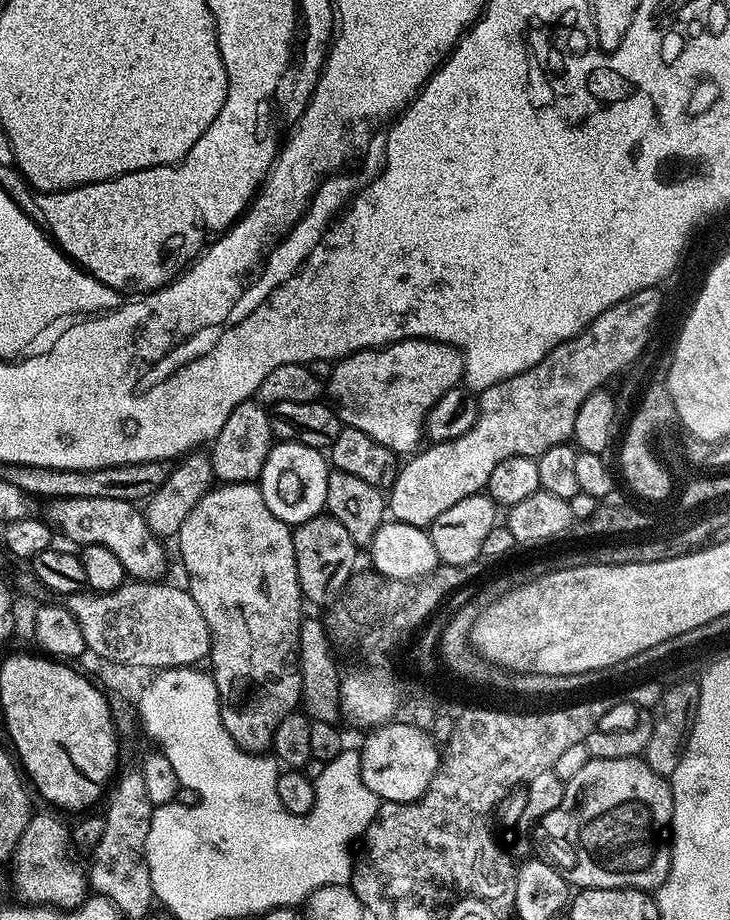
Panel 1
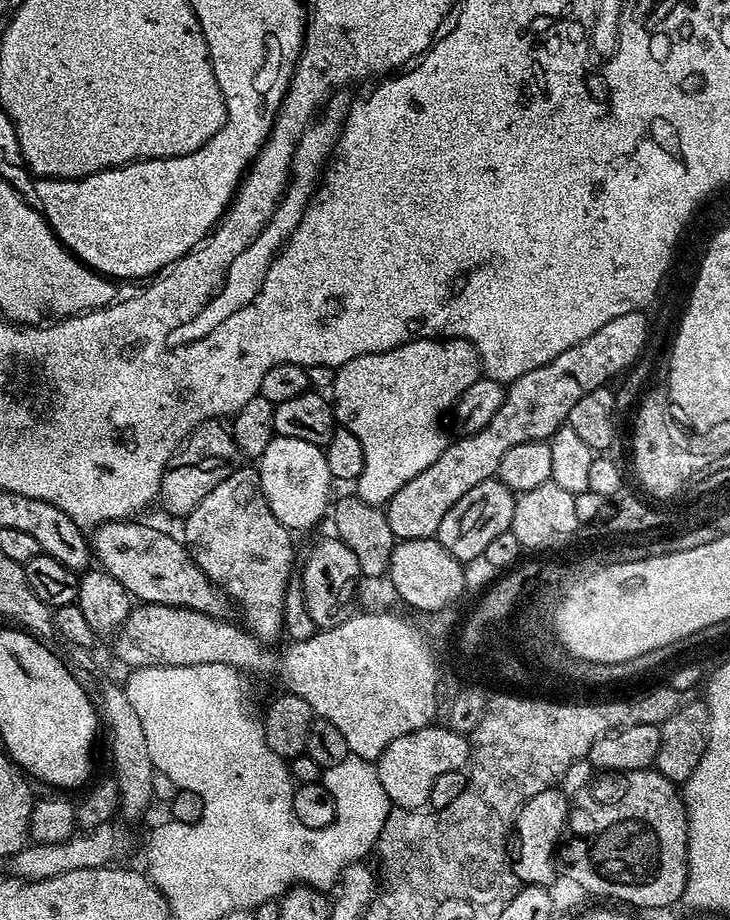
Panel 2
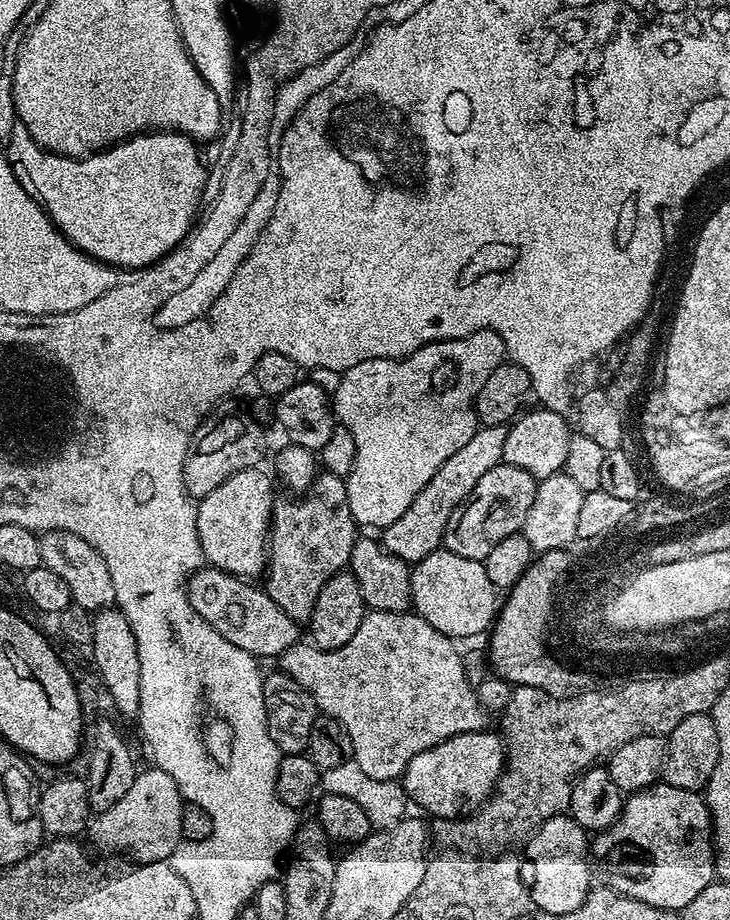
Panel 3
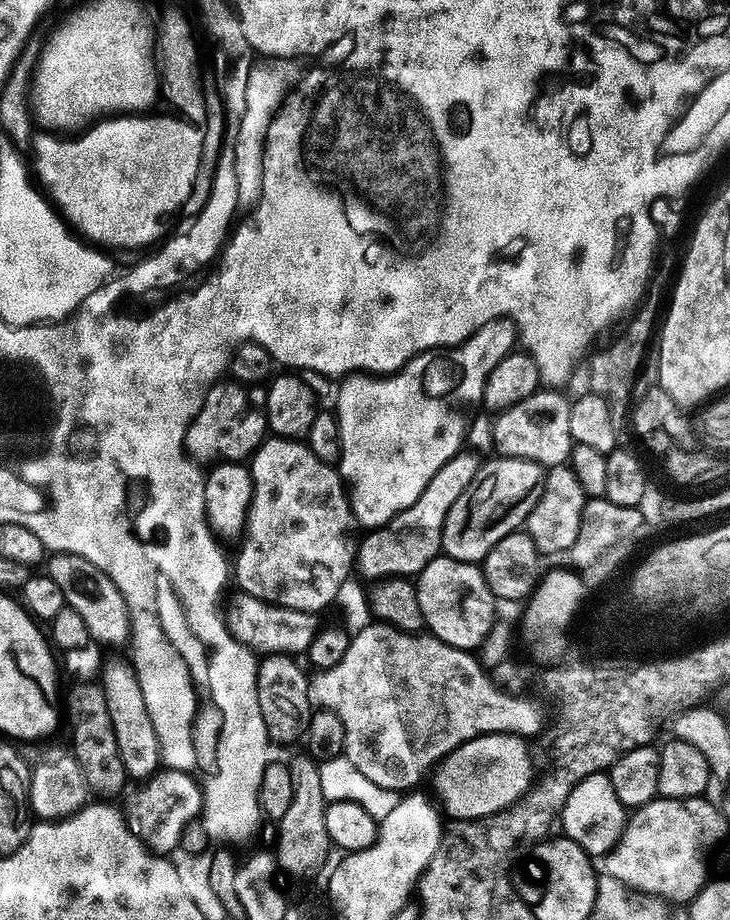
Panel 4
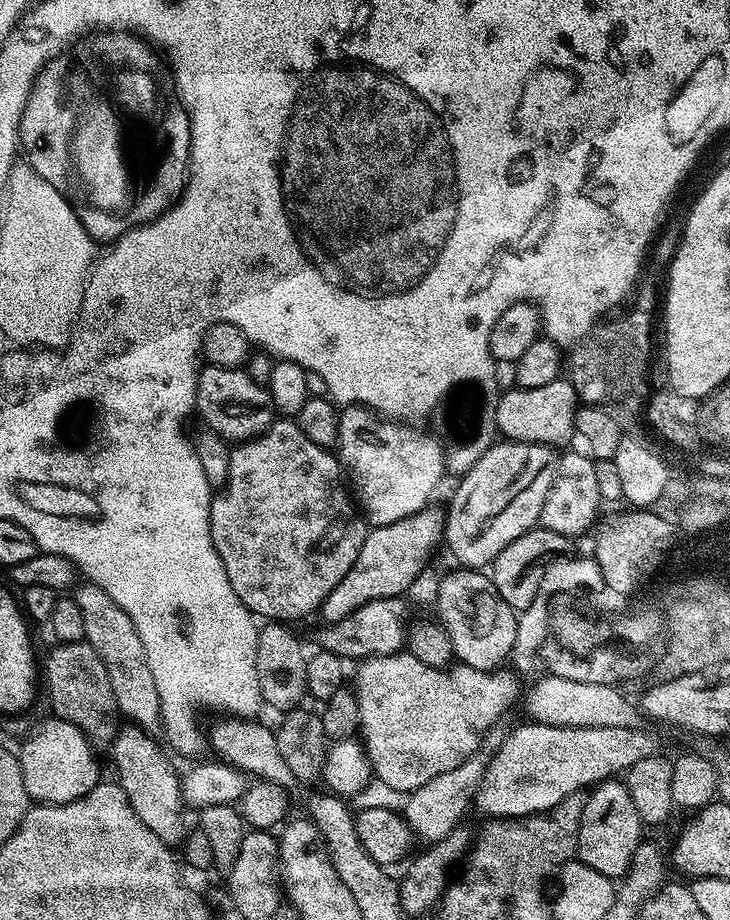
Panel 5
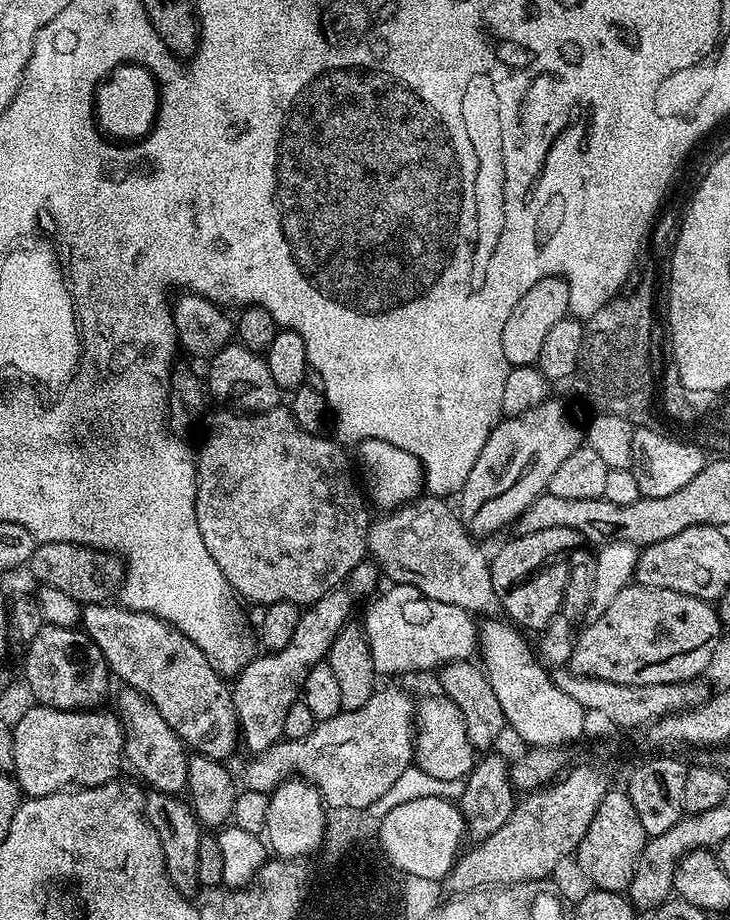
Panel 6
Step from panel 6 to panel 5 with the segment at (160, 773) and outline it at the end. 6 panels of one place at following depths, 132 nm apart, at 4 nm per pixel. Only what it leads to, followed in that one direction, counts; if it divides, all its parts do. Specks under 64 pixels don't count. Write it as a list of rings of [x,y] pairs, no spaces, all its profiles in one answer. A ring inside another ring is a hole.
[[[91,582],[84,584],[74,592],[74,599],[78,602],[82,619],[86,622],[84,640],[95,650],[98,658],[102,658],[102,666],[106,666],[106,674],[110,674],[110,687],[114,690],[114,702],[118,702],[120,715],[140,731],[156,734],[162,728],[160,695],[158,685],[154,682],[154,674],[150,674],[150,666],[146,662],[142,638],[138,630],[134,630],[134,622],[130,622],[122,606],[118,606],[118,602],[114,602],[114,598],[106,594],[106,590]]]

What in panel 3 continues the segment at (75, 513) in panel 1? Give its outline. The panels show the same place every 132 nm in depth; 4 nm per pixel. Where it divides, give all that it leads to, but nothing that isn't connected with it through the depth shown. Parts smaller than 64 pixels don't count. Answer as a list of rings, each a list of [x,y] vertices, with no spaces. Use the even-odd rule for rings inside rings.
[[[201,566],[187,581],[186,591],[190,606],[194,606],[196,613],[210,626],[214,626],[214,630],[218,630],[226,642],[234,642],[238,650],[246,650],[257,658],[278,658],[298,642],[297,621],[291,620],[286,610],[271,600],[263,587],[255,588],[252,584],[255,583],[232,576],[221,568]]]

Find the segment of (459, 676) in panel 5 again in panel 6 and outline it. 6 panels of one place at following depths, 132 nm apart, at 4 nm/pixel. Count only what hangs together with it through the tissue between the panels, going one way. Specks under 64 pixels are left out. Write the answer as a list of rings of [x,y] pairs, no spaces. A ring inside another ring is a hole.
[[[435,694],[429,700],[419,701],[414,725],[414,764],[430,778],[464,780],[472,770],[474,749],[466,734],[466,722],[462,710],[454,706],[448,697]]]

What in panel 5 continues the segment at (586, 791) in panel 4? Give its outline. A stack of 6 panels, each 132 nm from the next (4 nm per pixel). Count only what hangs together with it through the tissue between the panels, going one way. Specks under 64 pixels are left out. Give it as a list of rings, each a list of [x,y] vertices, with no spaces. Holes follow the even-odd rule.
[[[609,778],[604,783],[595,785],[587,796],[588,801],[585,802],[584,809],[579,809],[578,812],[580,829],[576,847],[577,857],[580,863],[598,870],[598,874],[623,878],[634,858],[634,850],[638,850],[642,839],[638,809],[630,799],[627,783]]]

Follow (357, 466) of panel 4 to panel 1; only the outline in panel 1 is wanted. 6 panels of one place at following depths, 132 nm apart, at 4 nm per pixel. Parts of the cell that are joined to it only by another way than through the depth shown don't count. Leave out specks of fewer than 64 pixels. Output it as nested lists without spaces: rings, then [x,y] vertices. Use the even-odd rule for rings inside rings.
[[[398,340],[394,344],[385,344],[382,348],[367,348],[337,360],[333,366],[333,376],[326,382],[326,392],[340,416],[341,425],[362,430],[370,434],[374,442],[386,446],[397,454],[412,454],[421,447],[420,439],[425,439],[424,421],[432,407],[452,388],[465,379],[464,354],[452,344],[440,340]]]

